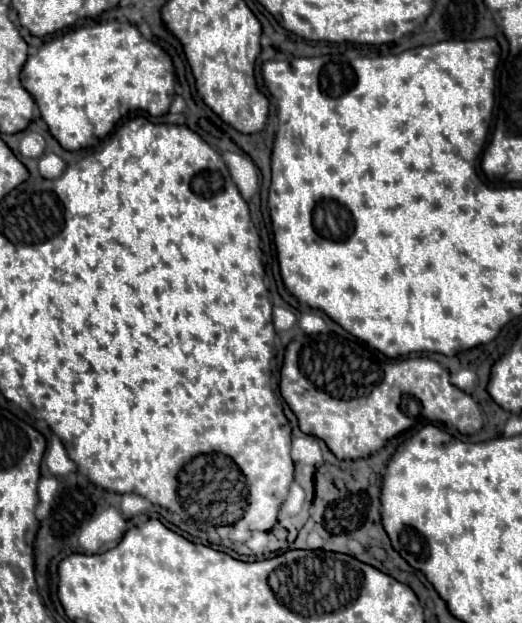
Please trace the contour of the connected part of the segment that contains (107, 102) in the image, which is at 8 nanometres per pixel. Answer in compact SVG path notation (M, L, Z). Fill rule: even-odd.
M95 22L43 44L37 54L27 58L21 70L21 84L35 98L51 136L65 150L95 146L121 118L127 116L127 112L141 110L151 116L161 116L169 112L175 96L175 72L169 56L157 44L145 40L129 22Z

